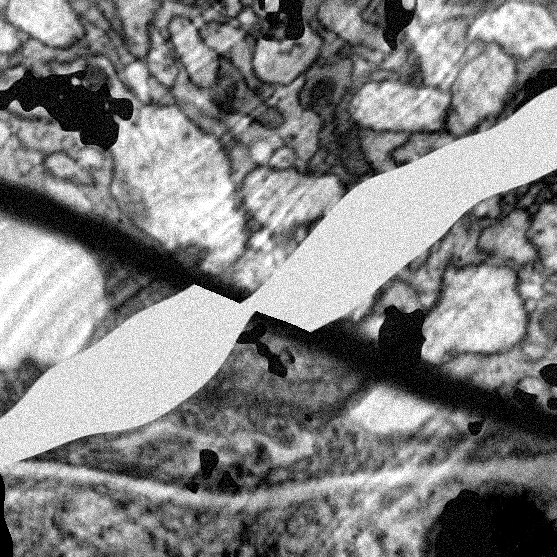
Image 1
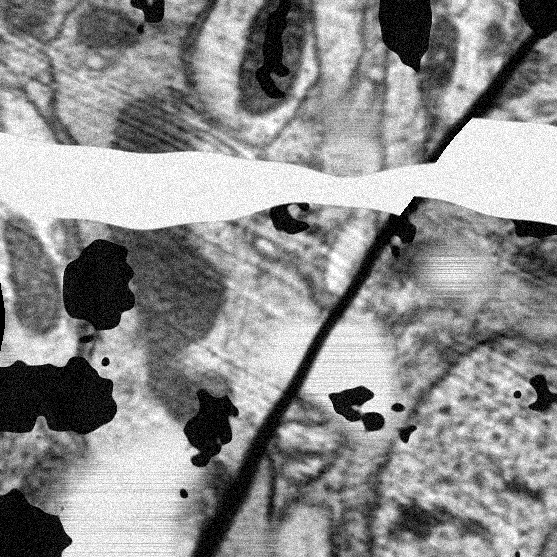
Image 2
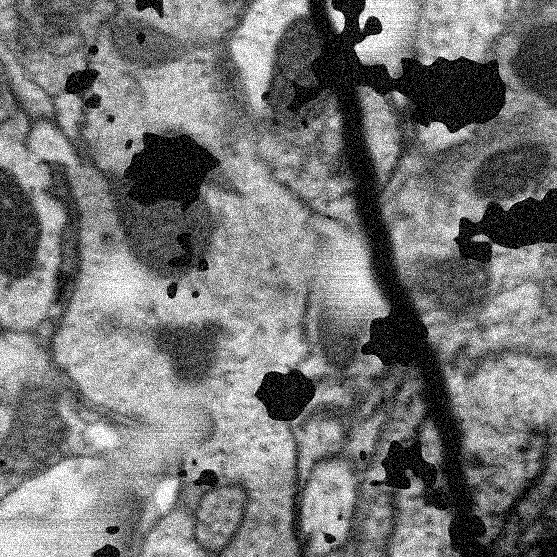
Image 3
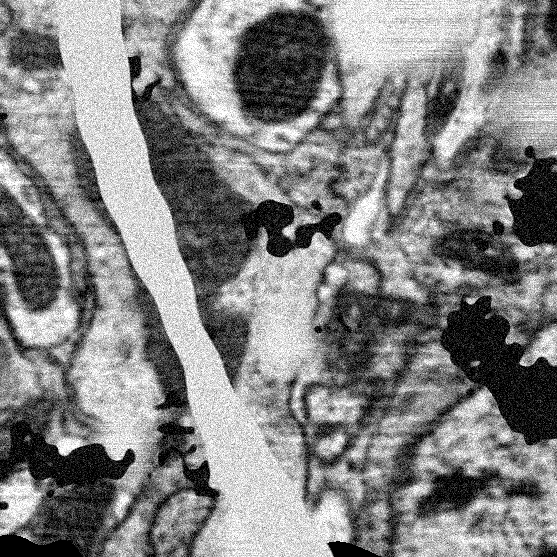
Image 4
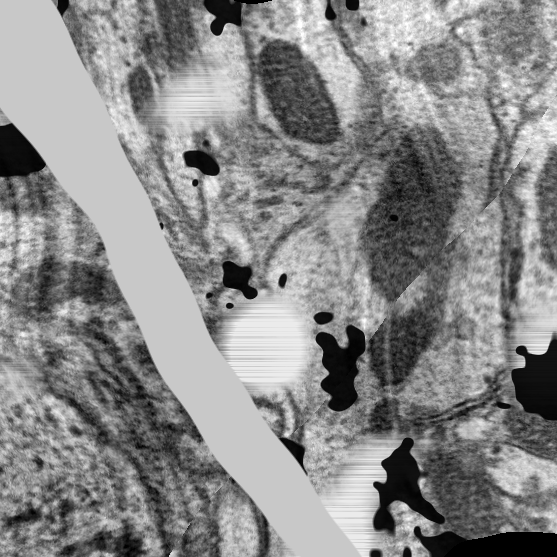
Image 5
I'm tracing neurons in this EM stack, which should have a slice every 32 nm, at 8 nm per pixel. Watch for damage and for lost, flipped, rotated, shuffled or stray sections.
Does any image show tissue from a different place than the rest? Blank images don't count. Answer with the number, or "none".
1

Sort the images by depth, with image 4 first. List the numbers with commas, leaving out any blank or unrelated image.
4, 2, 5, 3

